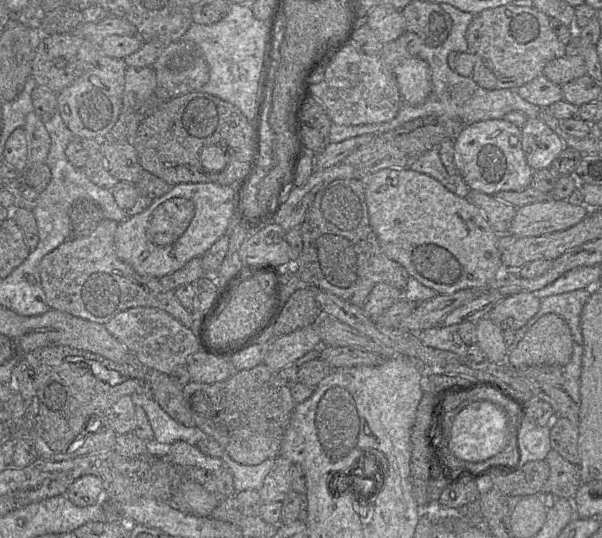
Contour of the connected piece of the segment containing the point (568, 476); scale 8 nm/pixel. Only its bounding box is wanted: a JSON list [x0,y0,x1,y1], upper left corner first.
[541,449,582,500]

